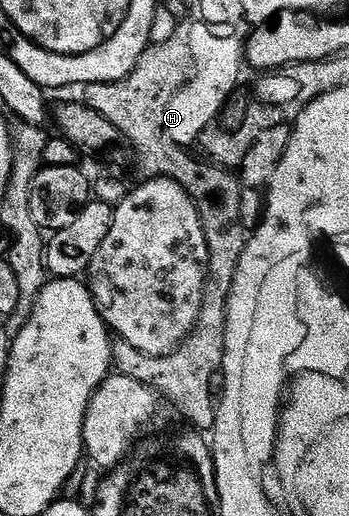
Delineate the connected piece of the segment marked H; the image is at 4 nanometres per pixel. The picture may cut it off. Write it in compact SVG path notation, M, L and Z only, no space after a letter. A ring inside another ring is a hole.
M188 19L180 23L174 35L164 43L149 44L148 49L138 59L134 71L120 81L103 81L97 85L87 86L83 90L83 100L91 109L98 111L114 127L118 127L121 138L132 145L138 169L143 178L169 177L179 183L196 204L199 218L202 219L203 233L208 244L208 276L209 282L204 293L204 303L198 323L194 331L168 357L146 356L125 341L117 340L112 347L113 366L117 372L128 378L150 386L159 394L172 399L177 409L185 416L185 422L192 425L196 421L215 423L216 410L208 401L208 381L217 362L224 357L224 340L227 337L228 301L233 291L235 275L238 265L244 254L246 244L246 230L240 221L241 217L241 189L240 184L233 184L233 179L224 171L198 171L192 167L192 161L184 157L184 153L168 153L170 145L190 141L196 132L199 132L211 113L217 114L218 107L231 98L232 93L241 82L242 45L235 36L220 38L213 26L202 21Z

